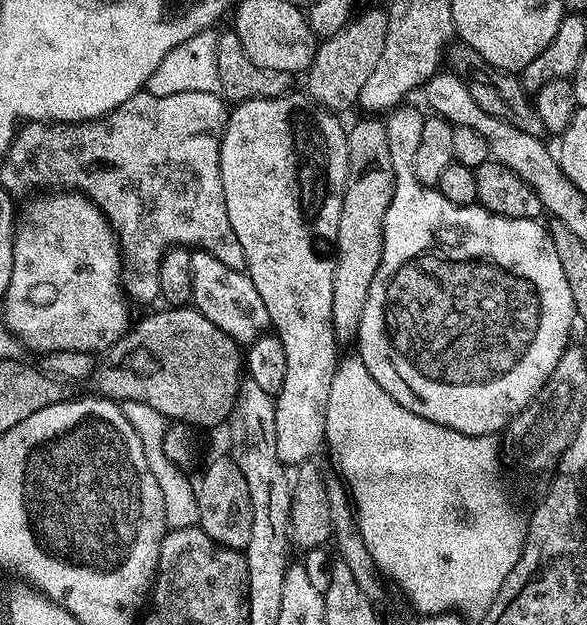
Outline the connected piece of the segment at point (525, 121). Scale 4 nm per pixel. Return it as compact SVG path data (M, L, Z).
M461 43L451 44L448 50L448 69L462 80L464 87L468 87L469 93L472 94L472 99L476 99L478 106L483 111L488 111L488 115L504 123L512 123L516 131L525 131L527 135L540 138L547 136L544 123L540 120L540 111L536 111L534 106L533 96L513 72L492 67L492 63L484 59L484 55Z

